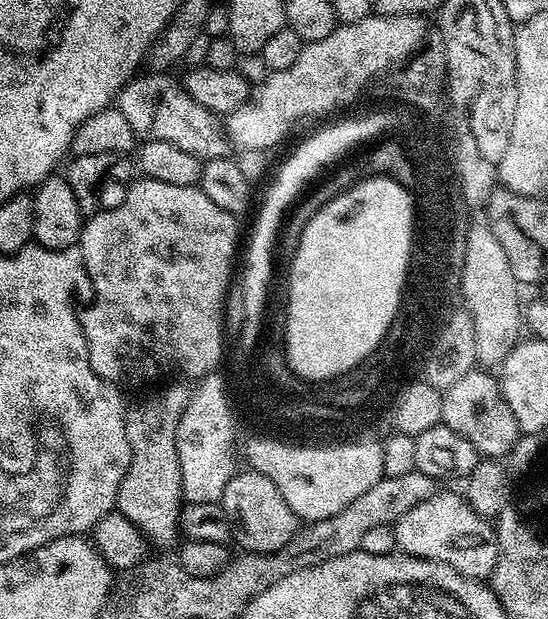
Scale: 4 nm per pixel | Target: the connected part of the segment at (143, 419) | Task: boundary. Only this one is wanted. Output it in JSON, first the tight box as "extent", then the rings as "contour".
{"extent":[115,382,190,548],"contour":[[[169,382],[159,388],[160,395],[142,400],[137,407],[129,406],[124,416],[132,460],[126,469],[126,477],[122,477],[115,510],[134,521],[136,528],[153,548],[168,547],[181,538],[180,508],[184,503],[184,494],[176,438],[178,421],[186,409],[190,394],[189,388],[184,387],[187,386],[183,382]]]}

